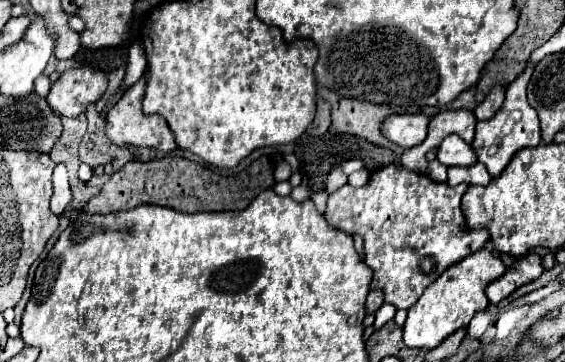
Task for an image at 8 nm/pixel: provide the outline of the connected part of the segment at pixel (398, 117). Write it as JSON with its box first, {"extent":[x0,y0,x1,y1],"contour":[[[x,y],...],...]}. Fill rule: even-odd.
{"extent":[381,114,429,150],"contour":[[[393,114],[383,122],[381,132],[385,138],[407,150],[425,140],[427,124],[429,118],[425,114]]]}

